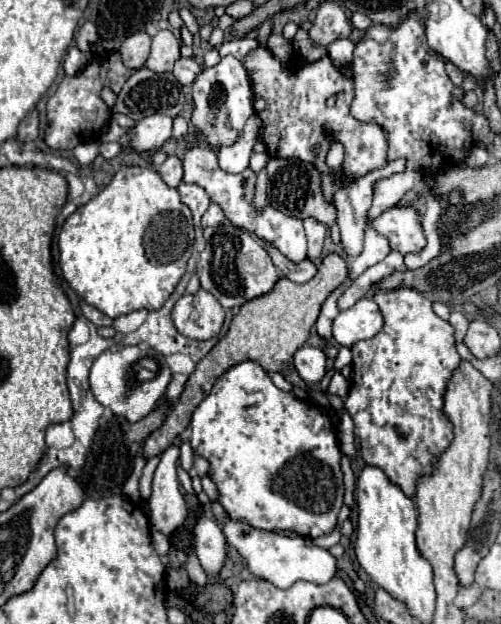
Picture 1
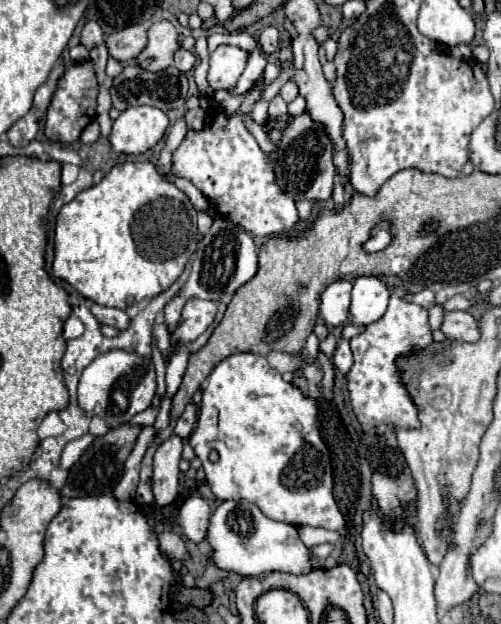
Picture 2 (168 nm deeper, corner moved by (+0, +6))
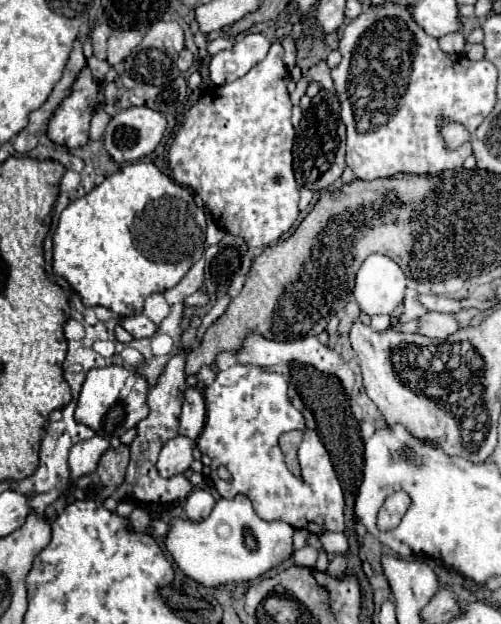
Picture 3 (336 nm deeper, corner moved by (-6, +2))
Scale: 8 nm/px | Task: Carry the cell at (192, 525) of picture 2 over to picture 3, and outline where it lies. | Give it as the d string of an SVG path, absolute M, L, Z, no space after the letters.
M193 489L185 499L183 511L185 511L189 521L201 521L201 519L209 517L213 507L215 507L215 499L213 499L213 495L209 491Z

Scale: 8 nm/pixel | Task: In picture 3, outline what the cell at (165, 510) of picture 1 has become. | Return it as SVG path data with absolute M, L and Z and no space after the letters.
M173 437L171 441L167 441L159 453L159 461L157 461L157 471L161 477L169 479L169 477L175 477L175 475L181 475L185 473L191 463L193 463L193 441L187 439L187 437Z

